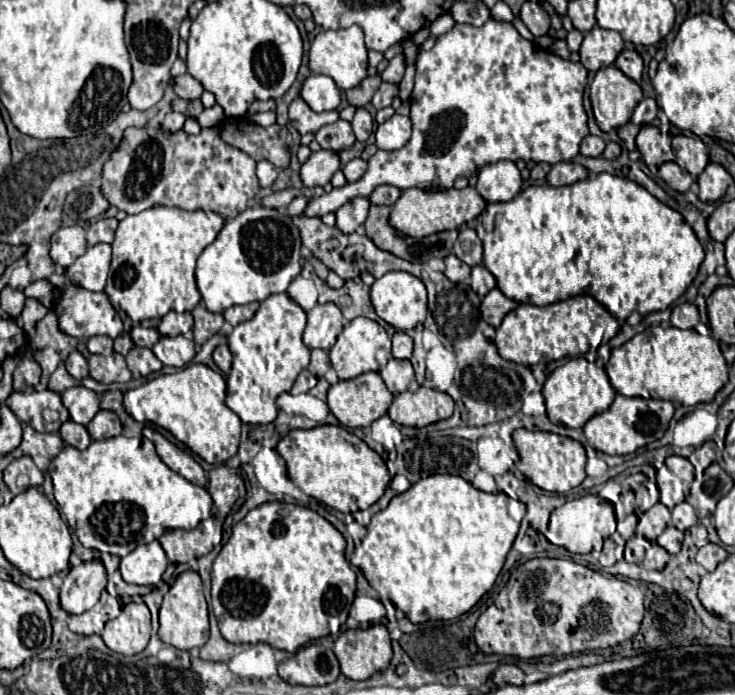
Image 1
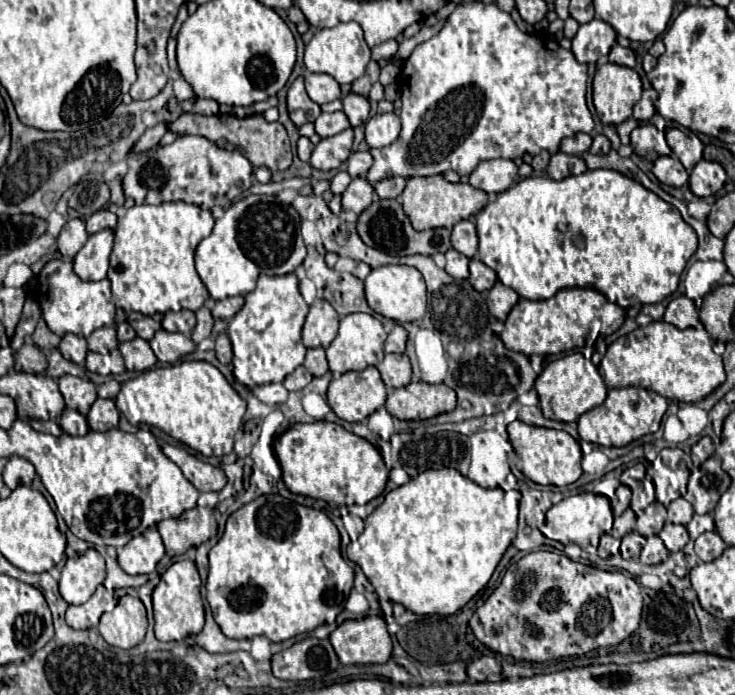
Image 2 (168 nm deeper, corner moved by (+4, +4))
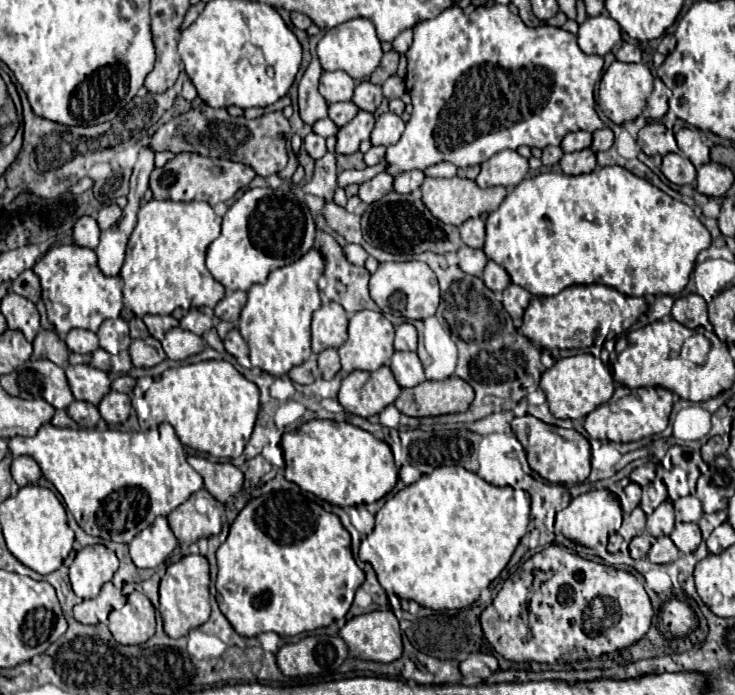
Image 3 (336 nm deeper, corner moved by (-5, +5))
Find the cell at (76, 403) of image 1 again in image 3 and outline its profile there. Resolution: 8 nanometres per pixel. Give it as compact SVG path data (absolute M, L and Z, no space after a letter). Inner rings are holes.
M88 364L68 366L66 378L70 382L72 394L76 400L90 402L94 406L100 404L100 400L110 392L110 378L106 372L96 370Z

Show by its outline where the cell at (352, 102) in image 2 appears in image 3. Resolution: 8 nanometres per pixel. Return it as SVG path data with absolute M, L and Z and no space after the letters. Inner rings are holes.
M364 80L364 82L360 82L360 84L356 86L354 96L352 96L352 102L354 102L360 110L374 114L376 108L380 106L380 102L382 102L382 88L376 86L376 84L370 84L368 80Z

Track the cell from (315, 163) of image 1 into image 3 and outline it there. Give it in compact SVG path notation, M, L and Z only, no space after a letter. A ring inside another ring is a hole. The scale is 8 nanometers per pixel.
M358 112L358 116L348 122L344 128L336 134L336 154L354 154L358 152L358 146L362 140L368 140L374 128L374 114L370 112Z

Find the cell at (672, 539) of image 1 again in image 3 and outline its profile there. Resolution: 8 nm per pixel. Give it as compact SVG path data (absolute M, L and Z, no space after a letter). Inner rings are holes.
M678 522L674 532L670 534L672 542L676 544L676 548L682 552L682 554L690 554L698 548L698 544L702 542L702 536L700 536L700 528L698 524L684 524L684 522Z

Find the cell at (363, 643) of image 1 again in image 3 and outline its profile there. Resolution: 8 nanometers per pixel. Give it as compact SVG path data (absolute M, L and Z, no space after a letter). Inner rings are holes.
M376 610L348 620L340 636L348 652L360 660L394 662L402 656L402 634L390 610Z

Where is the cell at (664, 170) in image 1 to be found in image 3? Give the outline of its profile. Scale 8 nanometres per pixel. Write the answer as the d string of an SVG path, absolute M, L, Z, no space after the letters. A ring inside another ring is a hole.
M666 154L662 162L662 174L672 184L692 184L696 180L696 168L686 156Z

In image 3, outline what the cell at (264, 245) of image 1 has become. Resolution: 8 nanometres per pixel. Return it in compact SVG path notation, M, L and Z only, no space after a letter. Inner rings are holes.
M282 186L278 190L252 188L252 190L246 190L224 214L222 234L208 246L206 268L228 292L250 290L250 286L264 282L270 270L288 266L288 264L300 260L306 252L310 252L314 248L314 234L316 234L314 218L310 214L308 206L294 196L292 188L288 188L288 186Z

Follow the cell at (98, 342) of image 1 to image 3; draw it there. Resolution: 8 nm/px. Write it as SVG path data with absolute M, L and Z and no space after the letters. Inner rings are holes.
M122 318L116 320L104 320L104 324L98 330L100 338L100 348L104 348L110 354L118 354L130 346L130 336L128 336L128 324Z

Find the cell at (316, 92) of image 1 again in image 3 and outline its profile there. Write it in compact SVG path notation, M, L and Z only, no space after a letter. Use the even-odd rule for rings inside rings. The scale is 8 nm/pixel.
M322 72L320 78L320 94L326 98L326 102L348 102L352 100L354 92L354 80L342 72Z

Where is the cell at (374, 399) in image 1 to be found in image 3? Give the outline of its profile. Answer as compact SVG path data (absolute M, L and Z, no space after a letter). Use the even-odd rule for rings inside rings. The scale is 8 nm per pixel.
M382 366L374 372L356 370L342 380L338 402L346 412L370 418L392 404L400 396L400 392L402 388L394 380L388 366Z

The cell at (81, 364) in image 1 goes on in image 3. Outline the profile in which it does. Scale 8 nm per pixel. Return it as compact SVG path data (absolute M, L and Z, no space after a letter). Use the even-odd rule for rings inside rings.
M74 328L68 332L66 336L66 346L70 352L78 352L78 354L92 354L94 350L98 350L98 336L90 330L82 330L82 328Z

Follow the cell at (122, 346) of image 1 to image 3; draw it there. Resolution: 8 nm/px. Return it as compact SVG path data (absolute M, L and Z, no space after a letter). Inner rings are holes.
M134 317L130 320L130 337L132 339L146 339L150 334L141 318Z

